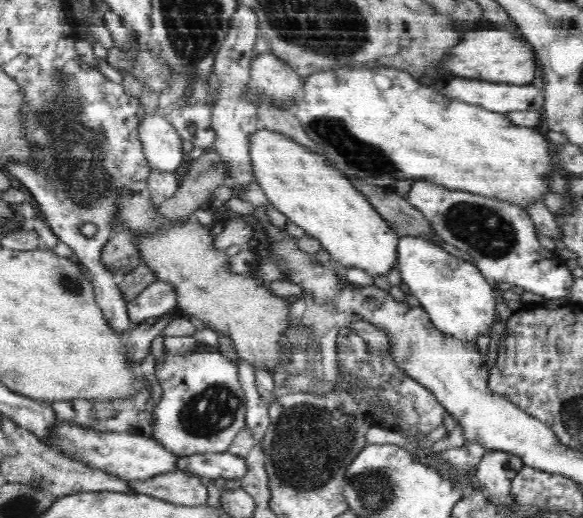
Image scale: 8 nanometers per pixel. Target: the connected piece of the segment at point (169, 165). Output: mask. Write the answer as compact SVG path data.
M142 86L140 89L139 102L144 107L144 115L139 125L139 141L149 168L151 171L174 172L184 159L181 135L164 116L155 111L159 96L145 91Z

